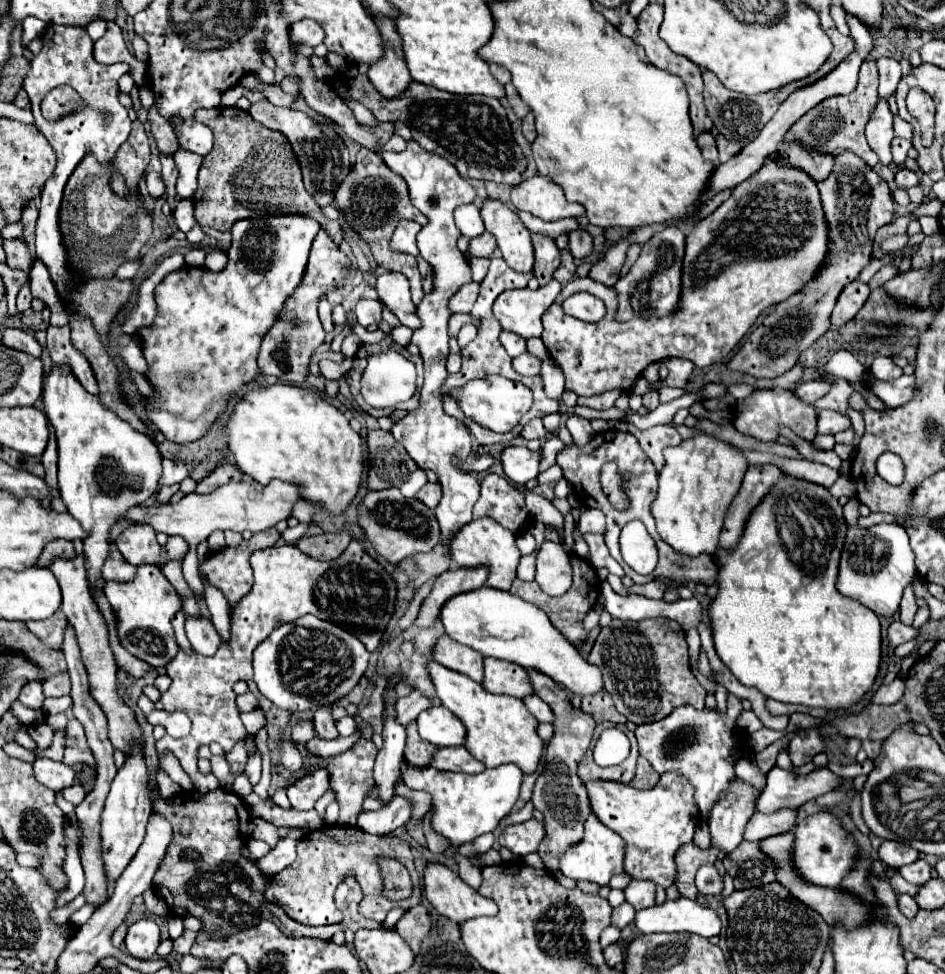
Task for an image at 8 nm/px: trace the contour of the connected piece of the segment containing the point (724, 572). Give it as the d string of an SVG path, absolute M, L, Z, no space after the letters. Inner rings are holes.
M781 476L779 482L769 490L765 502L749 514L749 522L745 522L745 530L737 542L735 550L715 550L717 562L717 596L709 604L709 620L713 630L713 642L723 664L735 674L735 678L745 686L759 688L767 698L791 704L805 704L817 708L849 708L853 702L861 700L863 694L873 686L873 680L879 670L881 660L881 626L879 618L873 610L867 610L863 604L845 598L837 592L835 582L839 574L839 558L845 542L847 522L843 518L843 508L839 500L825 488L813 482L805 482L797 476ZM785 490L793 490L805 494L809 500L819 498L829 506L829 514L823 514L823 522L817 526L827 526L827 558L823 554L815 554L815 560L801 560L801 564L793 564L785 552L785 546L777 532L775 522L775 494L783 494Z

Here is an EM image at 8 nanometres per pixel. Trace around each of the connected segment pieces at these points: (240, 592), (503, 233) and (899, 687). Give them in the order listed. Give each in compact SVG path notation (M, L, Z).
M269 528L265 532L255 532L249 540L243 540L237 548L223 548L211 554L203 564L203 574L217 586L227 602L235 606L241 596L245 596L253 586L253 570L249 566L249 554L259 548L269 548L279 540L279 532Z
M485 200L481 206L485 230L489 230L503 254L503 260L517 272L533 270L533 246L527 226L499 200Z
M897 676L891 684L879 688L873 694L871 702L873 704L893 704L893 702L897 702L897 698L901 698L901 694L903 694L903 676Z

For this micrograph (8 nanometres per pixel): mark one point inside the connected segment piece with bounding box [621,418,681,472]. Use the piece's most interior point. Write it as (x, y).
(653, 441)

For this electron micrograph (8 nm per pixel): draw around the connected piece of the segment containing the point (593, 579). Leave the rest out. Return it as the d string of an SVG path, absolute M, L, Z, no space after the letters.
M571 554L571 568L573 568L573 584L571 584L571 588L569 588L563 596L559 596L559 598L547 596L547 594L539 588L537 582L523 582L523 580L515 580L509 592L515 594L515 596L519 596L519 598L523 598L523 600L527 600L527 602L531 602L531 604L535 604L537 608L541 608L541 610L549 616L551 624L553 624L573 646L579 646L579 644L587 638L587 632L583 630L583 616L595 606L595 602L597 602L597 598L599 598L599 594L601 594L601 580L599 580L597 572L589 566L589 562L583 560L583 558L579 558L579 556L575 556L575 554Z

